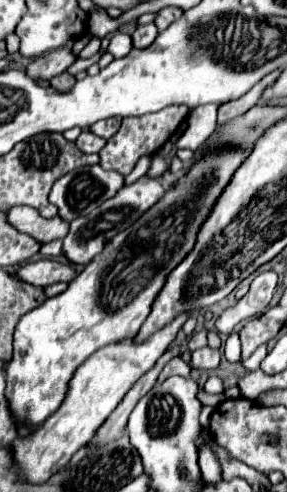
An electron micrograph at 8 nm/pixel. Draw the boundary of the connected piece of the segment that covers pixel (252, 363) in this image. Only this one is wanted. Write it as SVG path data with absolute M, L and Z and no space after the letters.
M261 344L245 362L243 362L243 366L247 372L252 372L255 369L259 368L263 358L265 358L265 354L267 354L267 344Z

